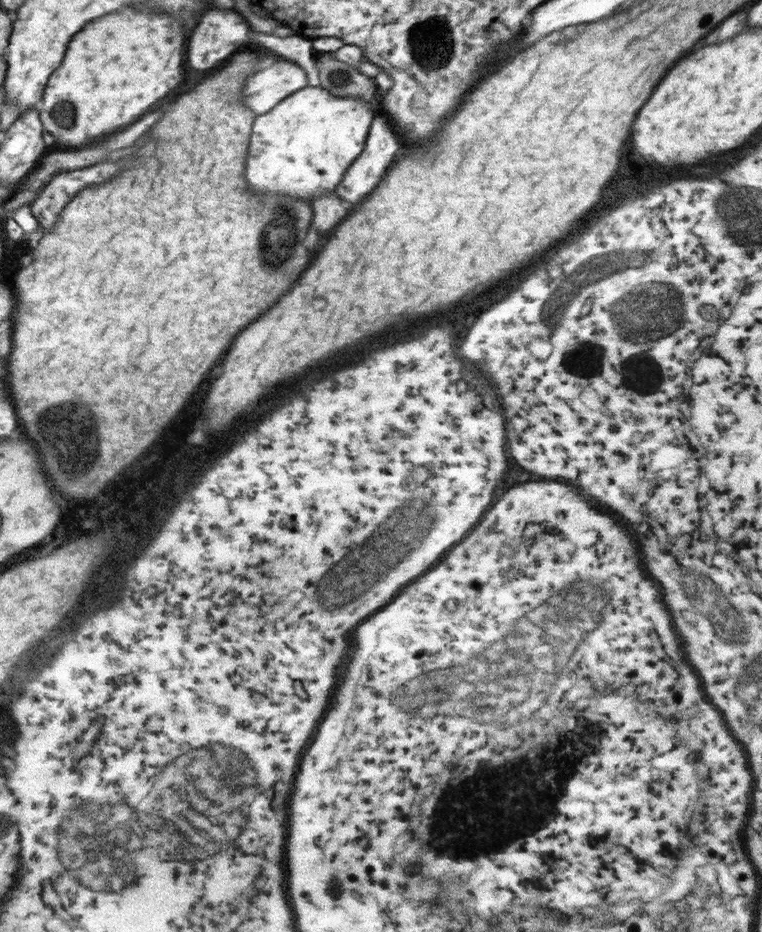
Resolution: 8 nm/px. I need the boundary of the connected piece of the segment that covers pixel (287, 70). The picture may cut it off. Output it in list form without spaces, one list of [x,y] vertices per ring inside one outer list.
[[[276,58],[248,79],[242,91],[244,102],[256,114],[268,114],[284,99],[310,85],[310,81],[310,74],[303,66]]]

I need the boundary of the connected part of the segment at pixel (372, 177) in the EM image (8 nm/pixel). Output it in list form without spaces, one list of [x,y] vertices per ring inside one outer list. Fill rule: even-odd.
[[[388,116],[376,118],[376,130],[372,130],[372,138],[368,138],[364,158],[351,166],[338,188],[340,198],[360,204],[386,176],[386,170],[400,150],[398,135],[391,121]]]

